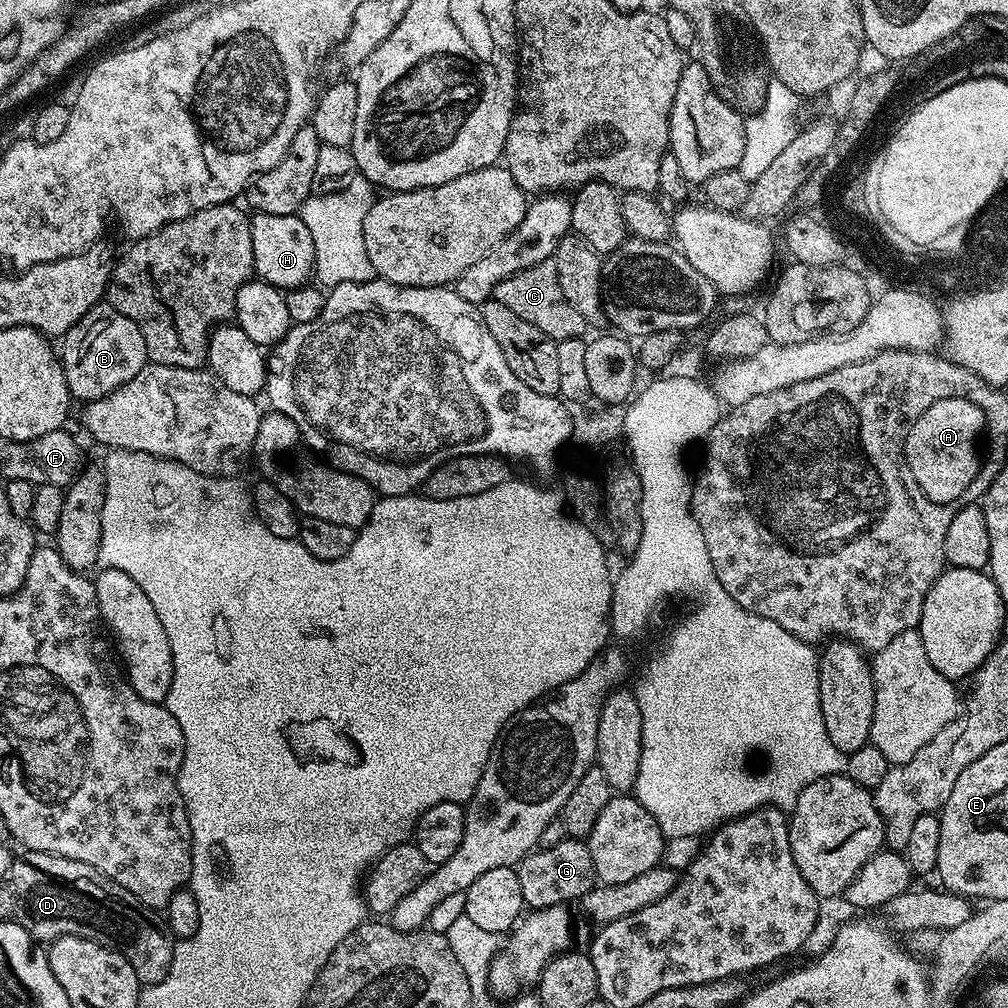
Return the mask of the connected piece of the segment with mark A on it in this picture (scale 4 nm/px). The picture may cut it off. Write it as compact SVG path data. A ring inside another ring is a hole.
M962 396L936 404L926 412L916 428L912 428L910 434L908 464L914 470L914 480L918 478L922 488L926 488L928 494L938 502L952 502L952 498L960 498L962 502L964 494L972 488L974 480L982 476L990 462L996 462L1000 468L1005 467L1006 457L994 456L992 442L982 440L986 438L986 429L989 427L989 413L978 410L974 402L968 402Z

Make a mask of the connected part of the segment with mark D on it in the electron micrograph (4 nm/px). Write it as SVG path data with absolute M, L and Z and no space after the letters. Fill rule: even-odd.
M25 851L17 855L12 862L10 883L16 899L15 923L22 925L37 942L51 942L63 936L81 936L87 940L97 937L107 938L134 966L134 974L138 974L141 985L157 984L166 978L170 970L170 962L174 958L176 940L166 927L166 921L155 908L148 908L130 890L118 886L106 874L94 870L94 866L86 866L86 862L78 862L74 858L62 858L49 852Z

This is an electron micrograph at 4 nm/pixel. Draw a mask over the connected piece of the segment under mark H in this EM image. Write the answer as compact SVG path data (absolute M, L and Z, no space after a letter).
M255 213L251 217L250 234L254 242L255 275L281 290L305 287L316 271L314 238L299 215Z

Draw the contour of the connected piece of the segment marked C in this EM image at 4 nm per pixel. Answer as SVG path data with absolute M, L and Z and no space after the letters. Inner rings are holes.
M555 259L538 262L538 266L530 266L530 270L522 270L502 282L498 282L495 303L500 303L509 316L523 318L542 330L553 342L566 338L581 338L585 335L586 322L574 306L570 306L566 294L562 294L562 286L558 286L558 270Z

